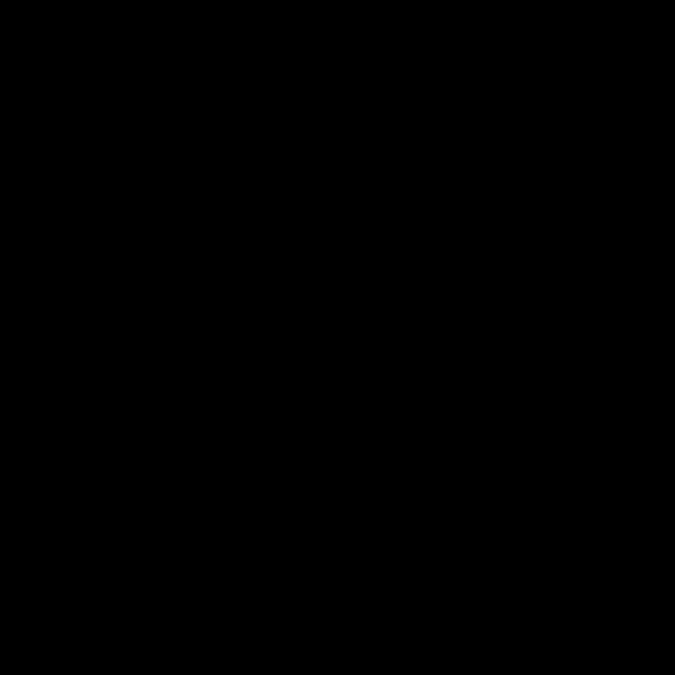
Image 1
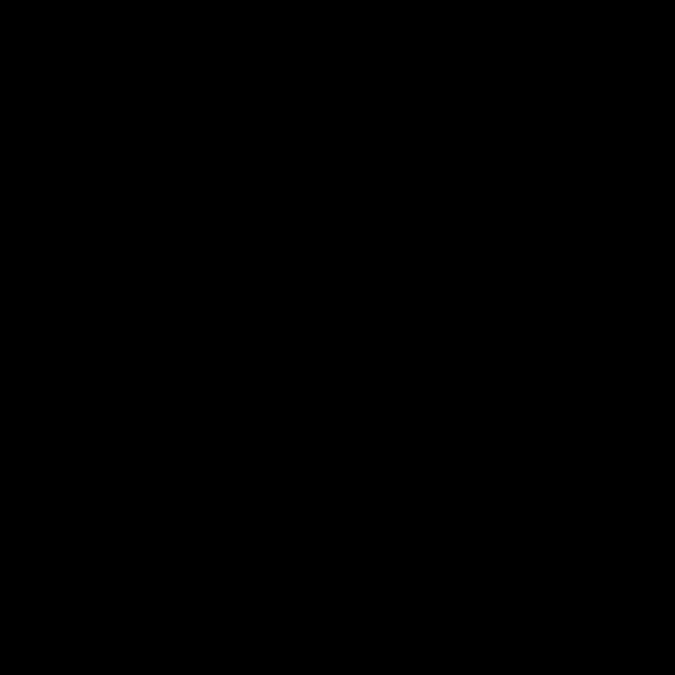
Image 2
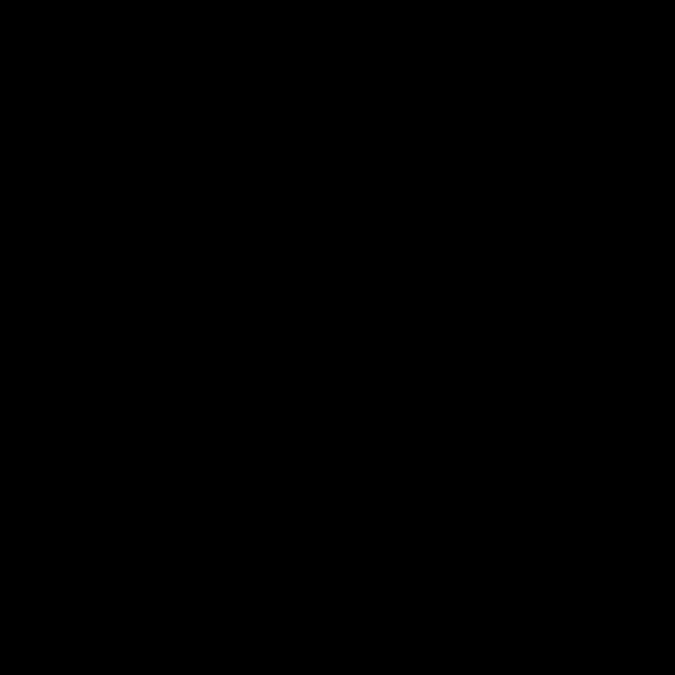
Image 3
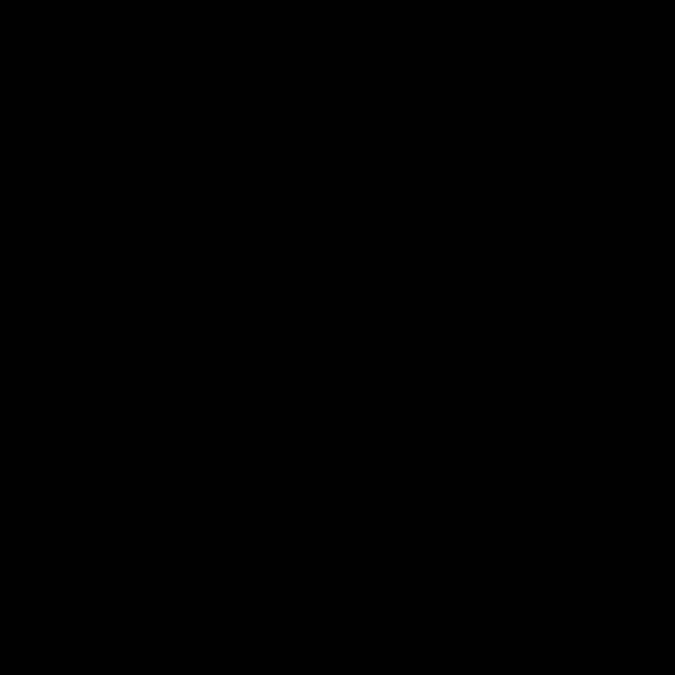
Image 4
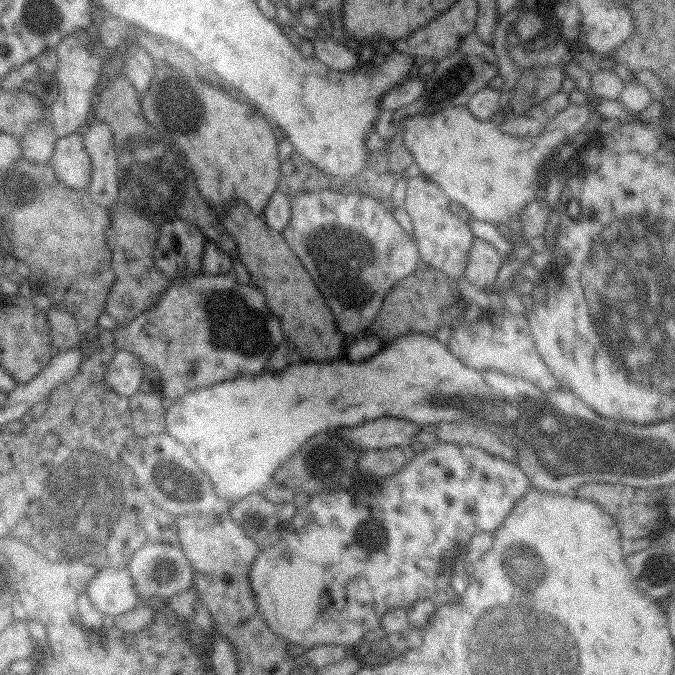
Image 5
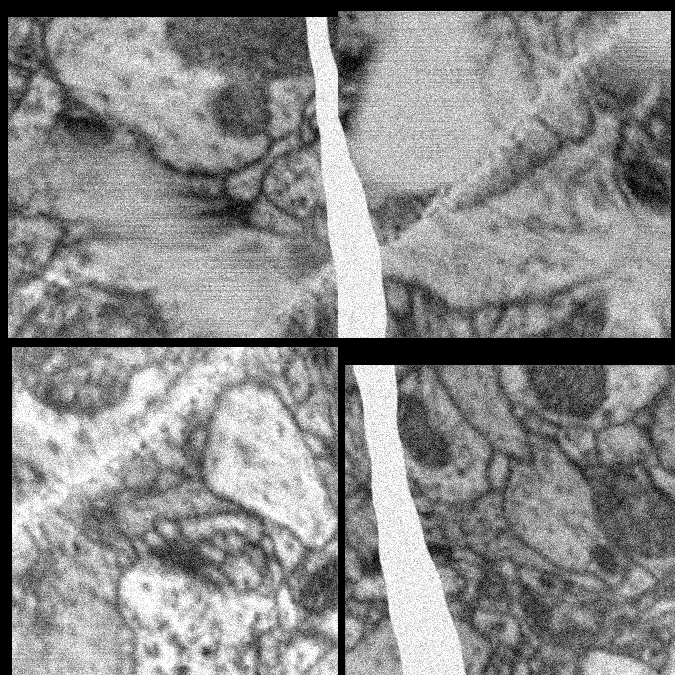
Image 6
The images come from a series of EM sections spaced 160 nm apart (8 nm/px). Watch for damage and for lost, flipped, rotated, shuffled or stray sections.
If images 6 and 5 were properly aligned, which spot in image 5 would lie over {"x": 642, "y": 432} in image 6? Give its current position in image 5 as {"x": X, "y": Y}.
{"x": 143, "y": 259}

